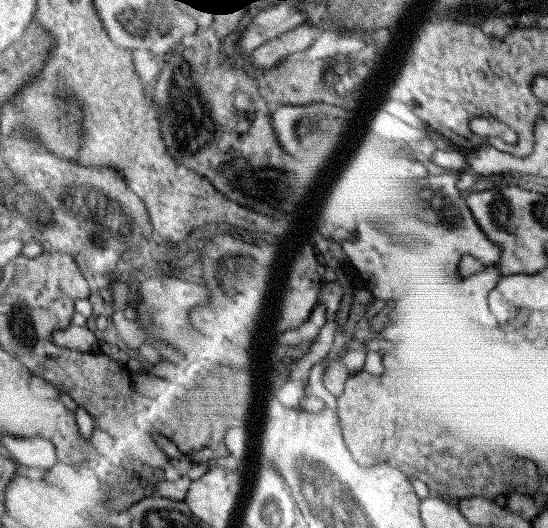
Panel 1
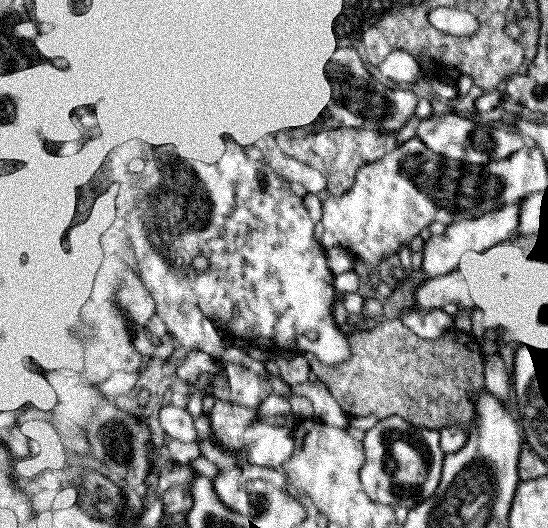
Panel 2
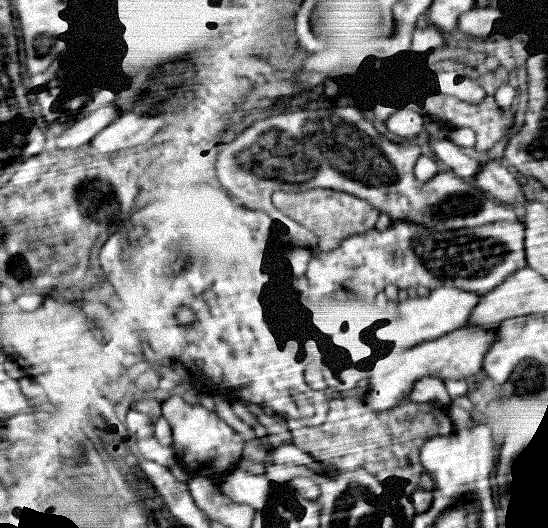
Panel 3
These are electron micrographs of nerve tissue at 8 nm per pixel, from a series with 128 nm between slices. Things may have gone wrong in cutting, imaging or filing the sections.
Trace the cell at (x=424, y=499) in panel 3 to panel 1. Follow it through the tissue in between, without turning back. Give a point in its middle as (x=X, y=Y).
(x=481, y=512)

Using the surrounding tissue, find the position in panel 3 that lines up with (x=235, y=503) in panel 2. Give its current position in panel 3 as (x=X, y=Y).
(x=198, y=513)

